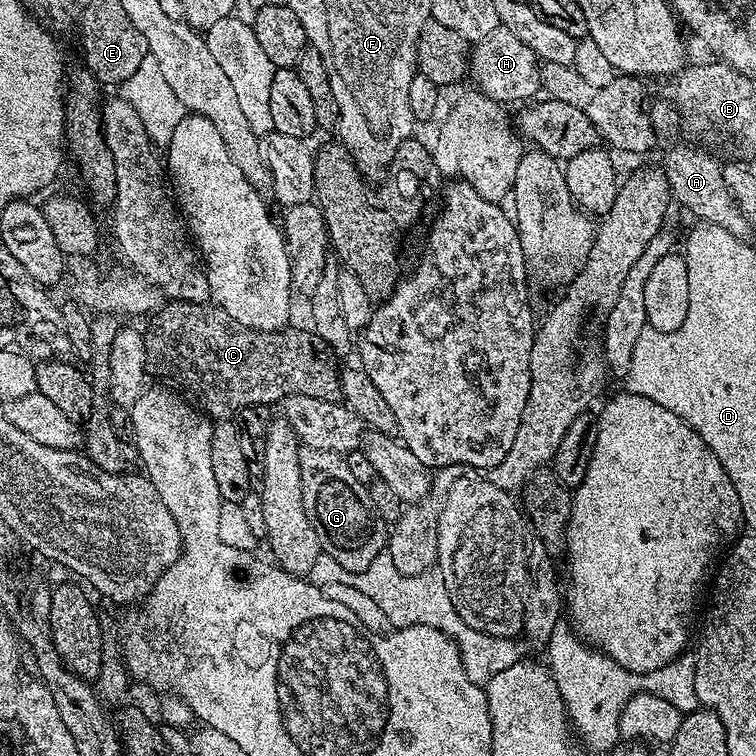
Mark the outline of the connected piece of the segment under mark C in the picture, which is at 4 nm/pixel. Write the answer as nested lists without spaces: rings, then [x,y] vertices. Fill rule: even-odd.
[[[182,300],[165,303],[148,322],[148,328],[143,329],[148,372],[169,380],[164,382],[191,397],[197,405],[202,406],[204,415],[213,421],[233,419],[246,406],[279,405],[290,394],[306,394],[306,398],[322,398],[322,402],[341,399],[340,375],[337,365],[332,365],[333,353],[320,341],[319,336],[309,335],[308,340],[307,334],[300,328],[285,326],[269,332],[250,330],[242,326],[242,322],[234,322],[234,318],[230,318],[230,314],[226,314],[226,310],[222,310],[218,304]]]

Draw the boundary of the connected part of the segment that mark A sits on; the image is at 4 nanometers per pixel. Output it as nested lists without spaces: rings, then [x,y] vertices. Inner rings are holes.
[[[676,144],[664,156],[662,170],[668,178],[668,190],[673,201],[676,200],[684,208],[689,208],[696,216],[695,219],[703,223],[714,224],[728,230],[740,239],[745,239],[749,234],[750,225],[742,214],[732,191],[724,181],[724,170],[721,161],[716,161],[711,156],[711,151],[703,147],[691,148],[688,144]]]

